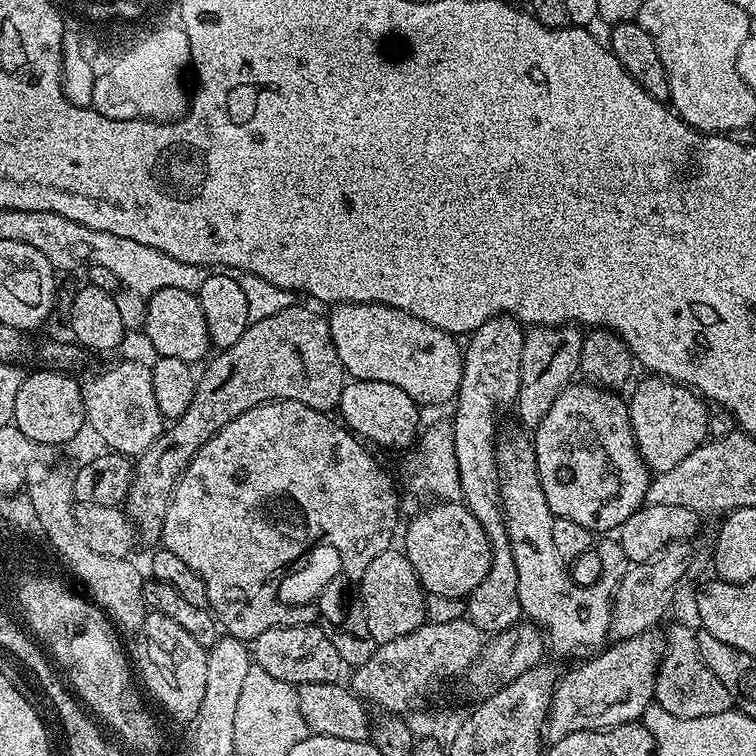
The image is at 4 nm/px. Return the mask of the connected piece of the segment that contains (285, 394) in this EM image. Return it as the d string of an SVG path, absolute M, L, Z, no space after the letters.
M294 302L286 310L278 310L278 314L270 314L270 318L251 321L242 338L234 342L234 346L219 349L215 354L216 357L213 355L203 365L204 373L199 373L190 410L186 410L186 414L182 414L175 422L169 423L163 434L143 454L135 457L126 511L136 525L141 541L159 541L163 537L166 510L170 506L172 492L180 481L180 475L184 473L196 451L206 446L206 442L210 442L210 438L214 438L214 434L218 434L218 430L222 430L226 422L234 422L238 414L246 414L246 410L259 404L269 404L271 400L293 400L319 412L331 413L342 398L346 373L338 358L334 338L330 338L328 317L324 314L319 316L312 308L303 308L300 302Z

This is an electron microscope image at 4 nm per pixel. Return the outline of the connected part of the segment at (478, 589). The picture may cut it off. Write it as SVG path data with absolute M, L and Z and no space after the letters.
M515 315L492 316L478 330L467 337L468 345L463 345L464 369L460 379L460 388L456 392L454 407L456 417L451 417L454 434L454 451L458 460L458 473L461 478L462 503L468 507L470 514L482 522L482 530L486 530L488 541L492 547L492 561L486 578L474 586L474 590L466 597L466 619L485 634L499 634L514 625L521 623L522 613L518 602L518 570L514 566L514 554L510 550L510 538L504 521L504 510L500 506L500 477L496 463L498 435L496 436L496 419L504 411L511 409L516 403L516 395L520 389L522 374L522 342L524 341L525 325Z

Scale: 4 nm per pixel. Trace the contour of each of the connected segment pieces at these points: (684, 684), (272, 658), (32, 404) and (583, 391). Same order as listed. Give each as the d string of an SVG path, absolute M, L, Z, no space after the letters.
M676 624L666 632L666 647L660 658L660 668L656 672L655 703L666 710L666 714L674 714L678 718L710 718L714 714L722 714L733 707L730 694L726 694L726 686L718 682L718 678L706 666L700 656L696 632Z
M315 623L295 624L294 626L274 626L270 630L262 630L250 644L250 656L255 667L262 669L266 674L278 678L278 682L286 682L293 686L301 684L335 684L341 679L342 665L338 658L338 650L334 650L331 635L322 629L316 628Z
M35 370L25 375L22 386L18 386L18 398L14 398L14 414L12 415L14 427L22 430L26 438L30 438L38 446L44 444L68 444L80 431L85 431L84 399L80 393L81 385L75 384L71 375L63 372L50 372L47 370Z
M591 382L570 383L562 390L562 394L558 394L558 398L554 398L554 403L550 405L546 418L542 418L542 422L538 422L534 435L531 437L532 449L536 455L538 478L542 482L542 494L546 498L546 506L550 506L553 517L558 520L578 522L578 526L586 526L586 530L590 530L593 534L615 533L622 526L622 522L626 522L626 518L630 518L630 514L634 514L638 509L643 508L646 503L644 495L648 489L650 479L648 463L644 461L642 454L638 450L636 439L634 438L634 430L630 426L630 414L628 413L625 397L622 398L616 395L620 394L609 390L607 387L601 387L599 384Z

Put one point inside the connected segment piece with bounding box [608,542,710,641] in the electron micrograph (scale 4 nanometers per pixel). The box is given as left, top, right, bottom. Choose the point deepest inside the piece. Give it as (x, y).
(642, 598)

